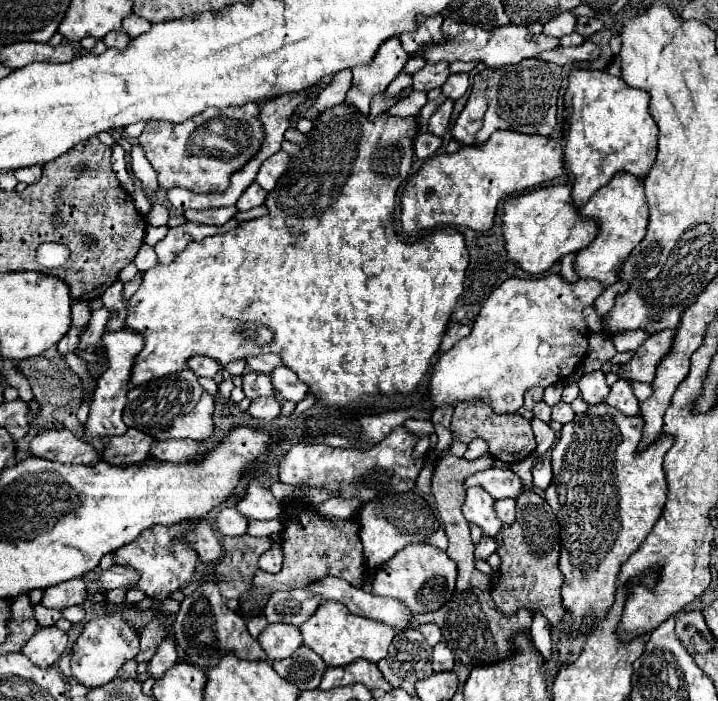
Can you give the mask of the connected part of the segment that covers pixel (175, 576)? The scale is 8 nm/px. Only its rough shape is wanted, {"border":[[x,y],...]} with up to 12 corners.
{"border":[[199,521],[153,525],[113,551],[139,573],[137,589],[167,599],[187,585],[197,553]]}

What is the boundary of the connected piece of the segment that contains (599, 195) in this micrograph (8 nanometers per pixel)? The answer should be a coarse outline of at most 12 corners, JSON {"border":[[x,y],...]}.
{"border":[[617,173],[583,207],[599,233],[575,259],[603,287],[647,233],[643,179]]}

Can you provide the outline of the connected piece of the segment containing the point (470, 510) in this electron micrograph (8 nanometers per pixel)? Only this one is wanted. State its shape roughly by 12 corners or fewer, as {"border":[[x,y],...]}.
{"border":[[469,487],[461,507],[465,519],[487,537],[503,527],[485,489]]}

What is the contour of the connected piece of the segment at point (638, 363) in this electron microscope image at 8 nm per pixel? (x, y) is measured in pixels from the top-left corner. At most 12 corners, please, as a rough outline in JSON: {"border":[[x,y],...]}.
{"border":[[675,329],[649,335],[617,375],[653,381],[657,365],[671,353]]}

